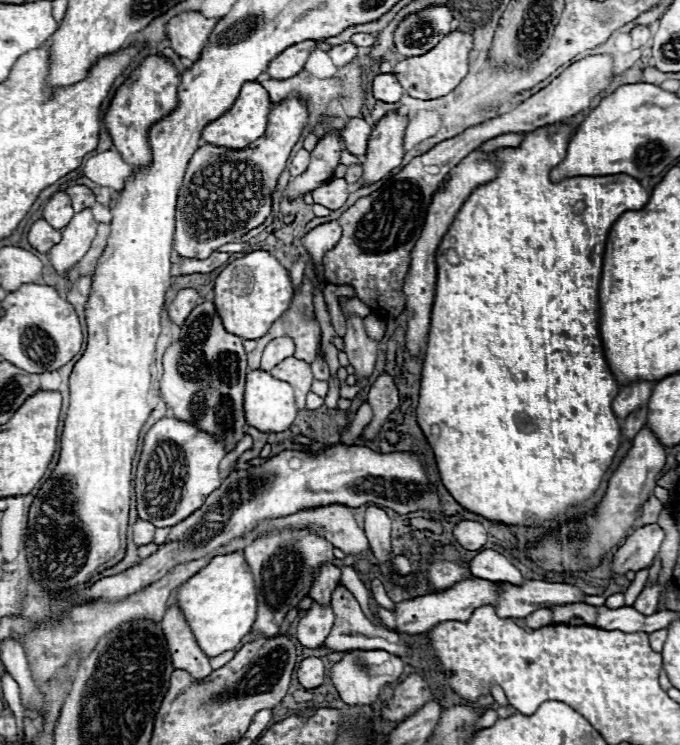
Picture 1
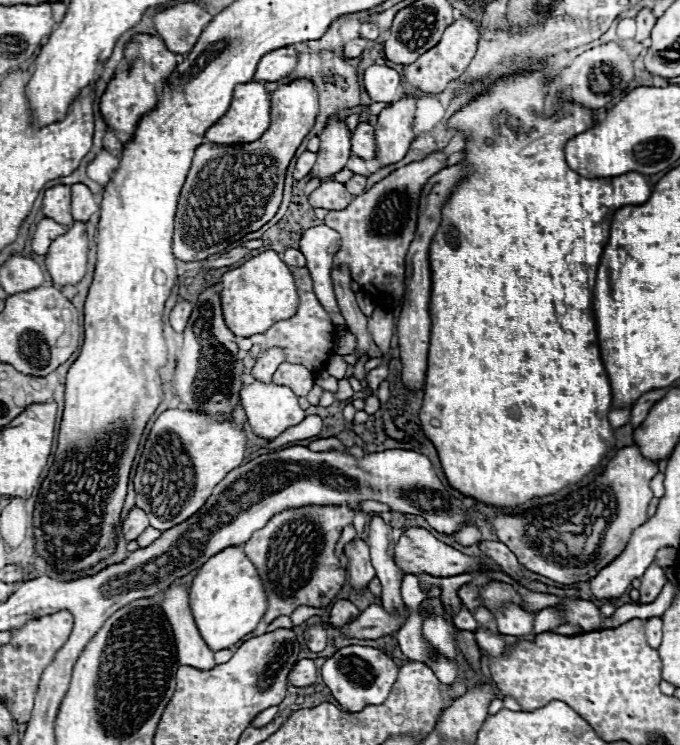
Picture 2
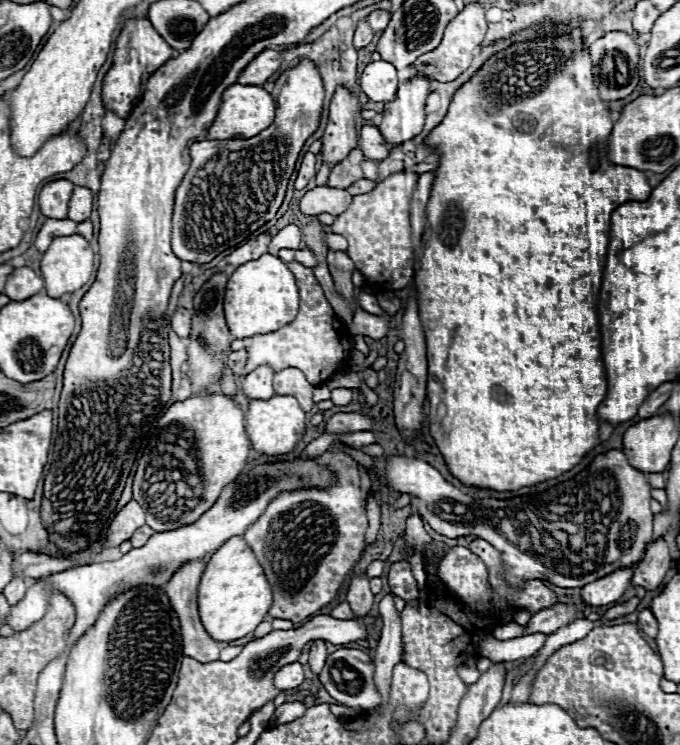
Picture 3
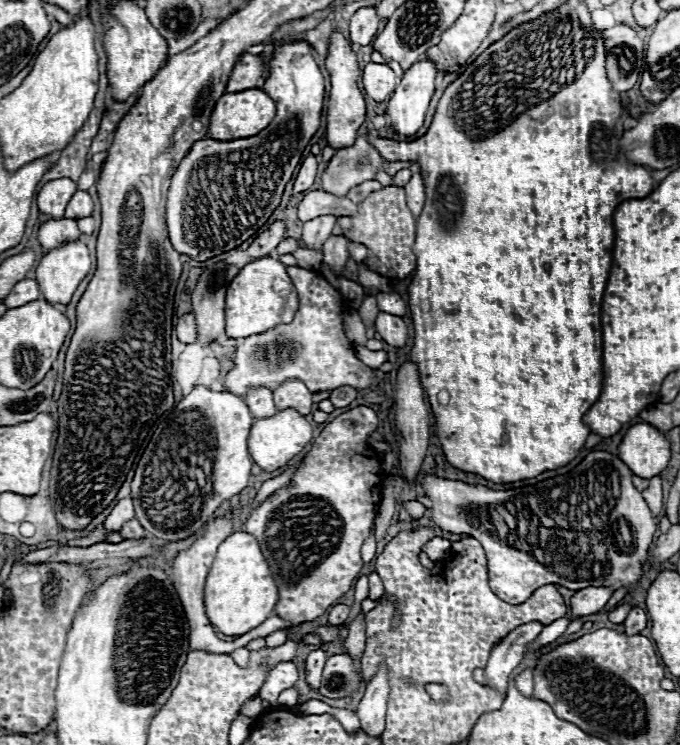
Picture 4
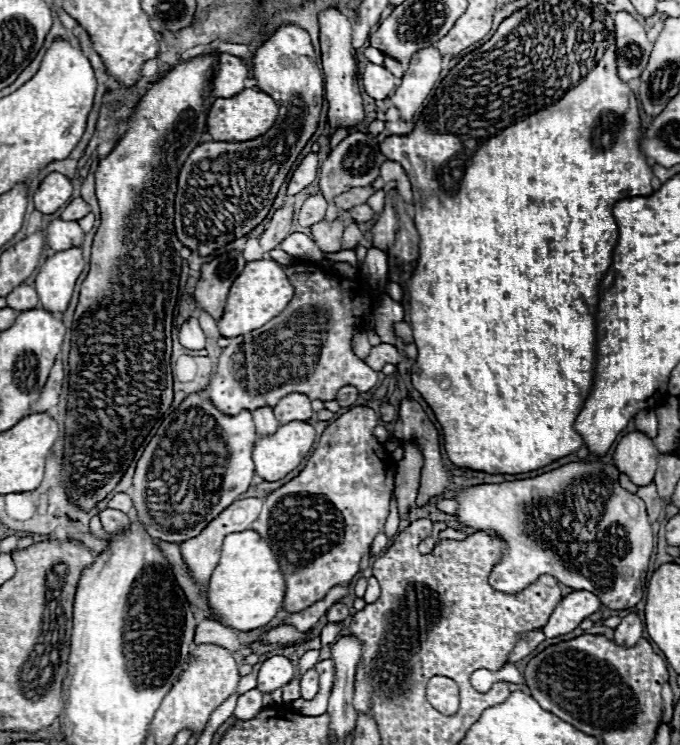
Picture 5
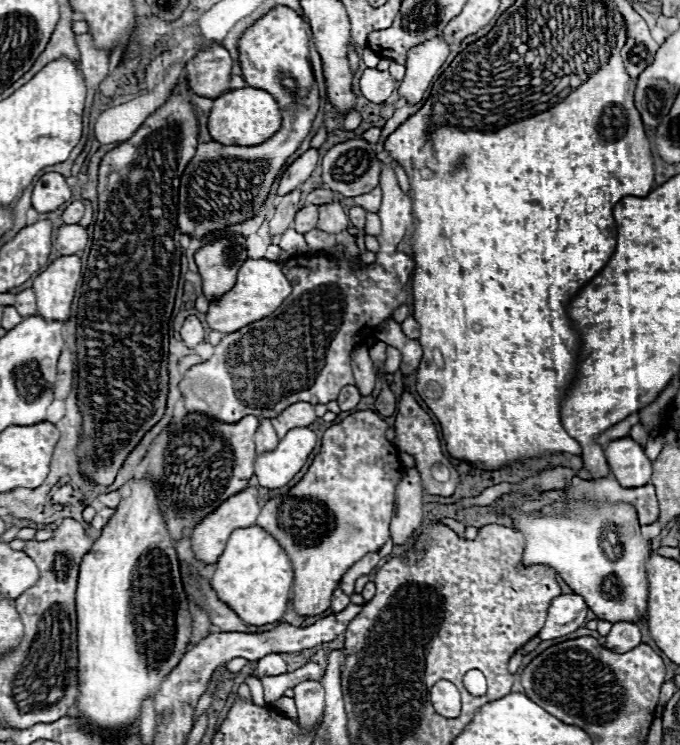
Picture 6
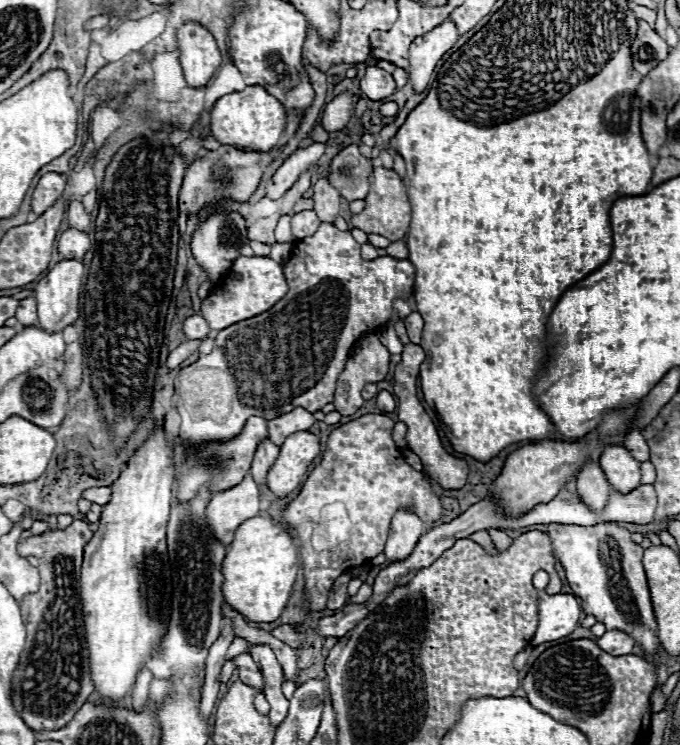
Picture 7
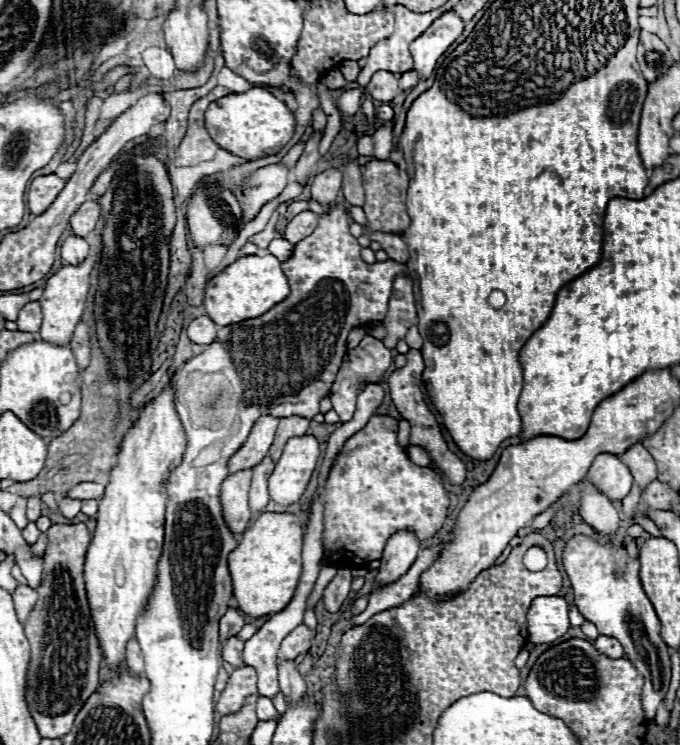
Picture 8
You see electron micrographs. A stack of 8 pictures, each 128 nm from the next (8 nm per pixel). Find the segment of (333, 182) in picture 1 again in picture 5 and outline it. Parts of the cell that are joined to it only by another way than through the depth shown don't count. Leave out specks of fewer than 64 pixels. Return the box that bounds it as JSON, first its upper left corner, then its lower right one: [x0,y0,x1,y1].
[298,194,374,226]

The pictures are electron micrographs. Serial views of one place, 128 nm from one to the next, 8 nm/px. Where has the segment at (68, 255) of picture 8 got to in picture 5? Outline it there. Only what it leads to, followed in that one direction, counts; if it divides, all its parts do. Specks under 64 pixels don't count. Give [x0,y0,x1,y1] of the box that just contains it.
[46,220,84,252]

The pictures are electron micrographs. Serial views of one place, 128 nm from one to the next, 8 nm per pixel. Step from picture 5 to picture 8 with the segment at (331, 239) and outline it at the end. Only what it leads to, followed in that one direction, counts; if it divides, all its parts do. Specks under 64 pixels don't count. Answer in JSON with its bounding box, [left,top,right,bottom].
[310,168,342,208]

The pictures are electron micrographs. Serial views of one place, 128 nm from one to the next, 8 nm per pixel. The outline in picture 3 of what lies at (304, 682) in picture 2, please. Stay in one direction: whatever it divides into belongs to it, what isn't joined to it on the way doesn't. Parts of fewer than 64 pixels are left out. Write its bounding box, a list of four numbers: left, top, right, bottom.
[274,662,304,690]

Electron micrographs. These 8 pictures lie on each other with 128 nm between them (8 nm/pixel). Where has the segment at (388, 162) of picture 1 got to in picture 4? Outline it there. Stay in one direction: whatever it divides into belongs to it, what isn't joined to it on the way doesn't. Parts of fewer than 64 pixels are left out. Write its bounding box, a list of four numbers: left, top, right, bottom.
[386,60,436,136]

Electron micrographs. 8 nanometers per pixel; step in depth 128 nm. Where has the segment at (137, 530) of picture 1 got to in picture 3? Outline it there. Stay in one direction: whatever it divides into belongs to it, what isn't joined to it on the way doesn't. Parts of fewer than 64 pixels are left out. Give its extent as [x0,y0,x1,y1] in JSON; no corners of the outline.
[102,500,146,548]

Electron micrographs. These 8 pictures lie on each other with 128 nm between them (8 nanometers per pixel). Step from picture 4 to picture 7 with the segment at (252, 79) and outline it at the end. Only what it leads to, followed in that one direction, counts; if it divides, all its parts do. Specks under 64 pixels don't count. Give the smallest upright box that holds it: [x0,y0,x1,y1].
[178,22,222,88]

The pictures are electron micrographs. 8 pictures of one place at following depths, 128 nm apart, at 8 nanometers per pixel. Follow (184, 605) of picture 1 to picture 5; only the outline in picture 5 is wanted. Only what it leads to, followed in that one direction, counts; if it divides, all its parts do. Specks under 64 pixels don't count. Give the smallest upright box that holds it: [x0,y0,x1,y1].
[208,530,286,632]

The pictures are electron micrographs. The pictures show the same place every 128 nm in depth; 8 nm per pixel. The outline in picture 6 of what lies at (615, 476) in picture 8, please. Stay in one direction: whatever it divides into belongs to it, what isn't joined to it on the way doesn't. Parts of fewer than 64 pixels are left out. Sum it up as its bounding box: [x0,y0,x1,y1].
[606,438,652,488]

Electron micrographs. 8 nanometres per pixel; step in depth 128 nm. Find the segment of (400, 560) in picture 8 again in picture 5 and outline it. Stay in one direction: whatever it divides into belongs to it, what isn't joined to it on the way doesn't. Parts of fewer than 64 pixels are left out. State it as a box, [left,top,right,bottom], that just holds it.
[396,442,422,516]

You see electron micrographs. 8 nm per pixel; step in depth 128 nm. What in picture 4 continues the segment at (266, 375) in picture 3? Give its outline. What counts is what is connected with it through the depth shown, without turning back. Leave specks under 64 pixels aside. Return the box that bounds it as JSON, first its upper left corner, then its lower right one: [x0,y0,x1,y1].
[244,386,276,418]

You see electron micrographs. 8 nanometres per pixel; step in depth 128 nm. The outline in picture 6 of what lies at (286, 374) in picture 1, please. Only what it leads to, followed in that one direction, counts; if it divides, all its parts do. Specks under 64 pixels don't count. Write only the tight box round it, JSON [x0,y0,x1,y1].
[272,402,316,438]

